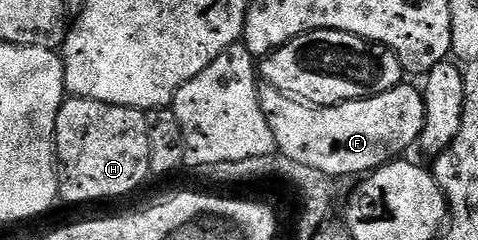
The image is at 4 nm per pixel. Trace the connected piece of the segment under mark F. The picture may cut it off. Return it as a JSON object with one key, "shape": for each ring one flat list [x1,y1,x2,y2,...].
{"shape":[[402,84,391,88,382,94,376,94,373,98,360,98,354,102,340,102,337,106,314,106,285,94,274,86,266,85,260,91,263,116,267,116,267,124,271,128,271,136,275,136,277,150,283,156,287,156,298,162,319,171,329,180,342,180,348,174,365,176,370,172,384,166,386,162,396,159,409,145,416,143,423,132,423,120,425,119,425,95,408,84]]}

